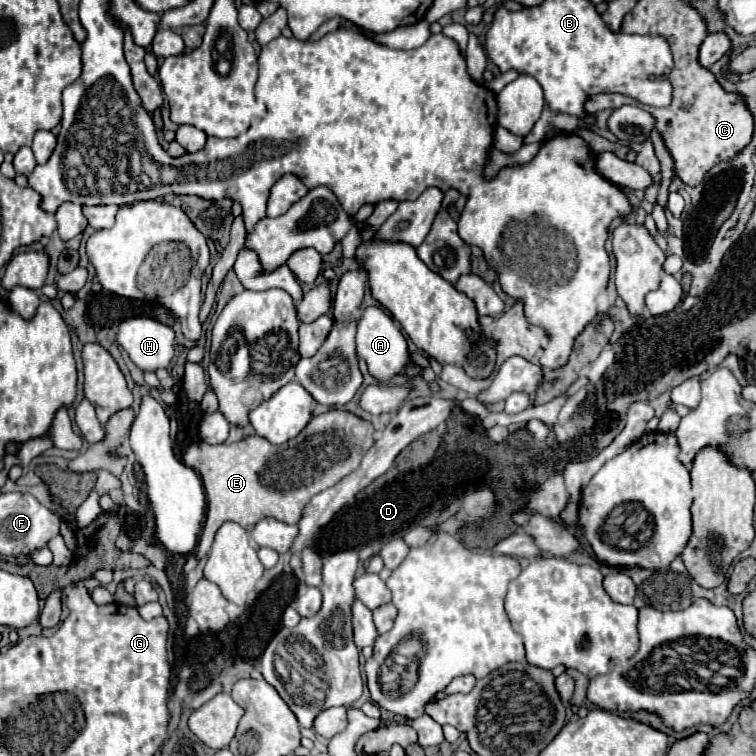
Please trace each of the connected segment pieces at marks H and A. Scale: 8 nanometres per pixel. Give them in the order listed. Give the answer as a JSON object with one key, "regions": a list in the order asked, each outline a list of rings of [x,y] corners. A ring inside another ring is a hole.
{"regions":[[[[129,318],[117,328],[117,344],[141,372],[167,368],[175,356],[175,332],[153,318]]],[[[379,306],[365,308],[361,314],[361,320],[357,324],[357,356],[365,360],[371,376],[377,378],[379,382],[387,382],[389,378],[397,376],[409,362],[405,336],[401,334],[393,318],[387,312],[383,312]]]]}

